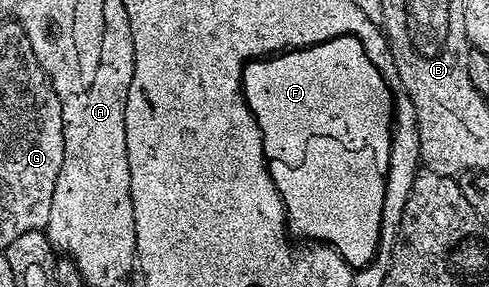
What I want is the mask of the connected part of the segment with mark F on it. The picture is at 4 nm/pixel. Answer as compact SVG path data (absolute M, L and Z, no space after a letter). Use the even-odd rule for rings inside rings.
M330 37L324 43L310 45L306 49L291 49L257 61L250 61L242 72L242 93L246 97L252 115L258 121L258 126L262 132L262 142L268 150L266 166L270 172L270 177L280 191L282 202L286 208L286 220L292 226L293 232L295 234L297 234L296 232L303 233L306 236L303 238L309 239L311 242L330 246L345 259L347 266L354 269L363 269L364 266L370 264L374 260L374 254L378 252L378 240L382 230L384 187L386 186L386 172L390 158L390 130L394 120L394 98L384 83L380 71L376 71L376 67L372 67L372 59L368 59L360 39ZM289 157L294 160L294 165L286 165L286 160Z

